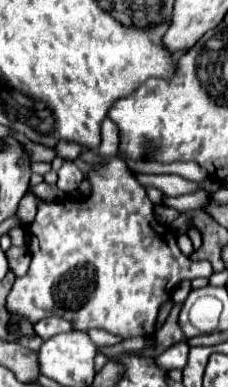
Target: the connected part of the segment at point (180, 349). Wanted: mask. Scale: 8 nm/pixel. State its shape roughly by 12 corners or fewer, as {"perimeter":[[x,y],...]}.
{"perimeter":[[173,343],[157,357],[163,369],[187,363],[189,345]]}

